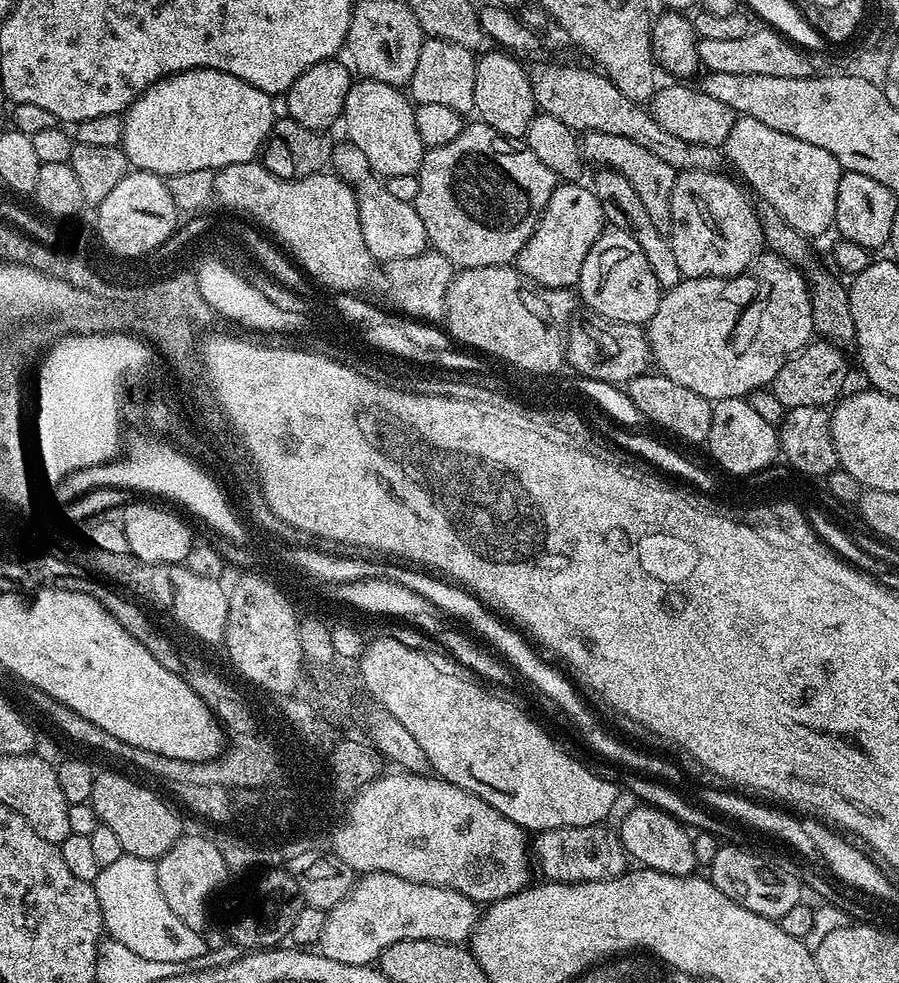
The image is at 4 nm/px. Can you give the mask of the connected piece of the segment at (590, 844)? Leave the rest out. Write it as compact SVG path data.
M603 823L569 828L546 828L535 833L530 844L530 856L540 867L545 881L553 884L585 884L599 880L613 880L629 871L629 849L624 847L619 835Z

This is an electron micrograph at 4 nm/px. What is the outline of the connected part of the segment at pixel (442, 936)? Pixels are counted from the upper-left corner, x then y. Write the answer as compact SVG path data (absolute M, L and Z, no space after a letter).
M385 872L361 875L338 906L329 908L326 930L318 945L321 956L343 964L371 965L379 961L382 950L403 940L443 940L460 944L471 937L482 912L477 901L452 888L410 882Z

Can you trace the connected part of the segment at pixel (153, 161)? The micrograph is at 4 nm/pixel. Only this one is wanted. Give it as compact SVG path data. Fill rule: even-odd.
M191 68L166 76L156 84L151 84L139 96L124 117L124 152L129 165L142 172L153 172L165 178L174 174L186 174L186 170L219 170L231 164L250 164L261 155L268 135L272 133L273 97L262 90L250 86L244 80L234 78L234 74L219 72L213 68Z

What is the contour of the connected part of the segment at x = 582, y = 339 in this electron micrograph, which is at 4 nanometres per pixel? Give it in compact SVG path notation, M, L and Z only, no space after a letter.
M601 321L598 326L598 329L586 330L583 334L571 331L567 337L565 355L571 359L575 373L620 386L649 369L652 362L650 343L641 325Z

